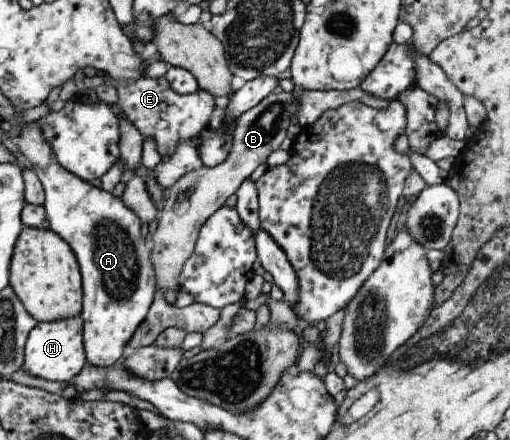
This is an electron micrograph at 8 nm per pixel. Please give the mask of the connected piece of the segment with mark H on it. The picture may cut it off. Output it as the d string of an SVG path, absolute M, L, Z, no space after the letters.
M79 315L56 322L36 322L23 346L21 370L44 381L70 382L87 364L81 334L82 321Z

